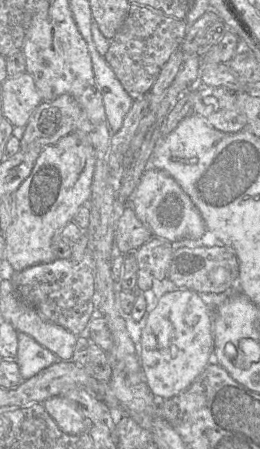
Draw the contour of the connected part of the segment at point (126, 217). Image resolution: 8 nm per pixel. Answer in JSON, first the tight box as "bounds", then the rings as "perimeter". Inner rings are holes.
{"bounds":[116,205,152,254],"perimeter":[[[130,205],[123,206],[116,222],[116,252],[125,254],[129,251],[136,251],[152,237],[151,231],[138,219],[133,208]]]}

